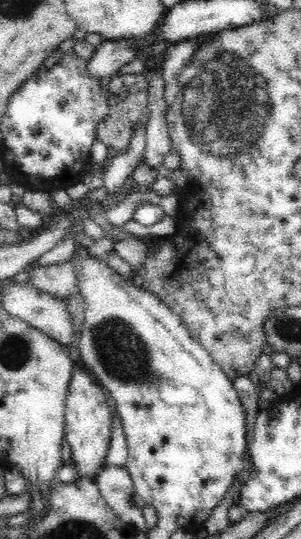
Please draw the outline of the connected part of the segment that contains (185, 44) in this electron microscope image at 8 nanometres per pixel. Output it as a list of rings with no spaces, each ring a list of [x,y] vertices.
[[[192,40],[178,42],[175,46],[165,51],[165,59],[160,72],[165,82],[163,96],[167,108],[172,105],[180,91],[178,75],[180,75],[182,67],[190,63],[190,59],[194,57],[196,51],[198,51],[198,42],[192,42]]]

